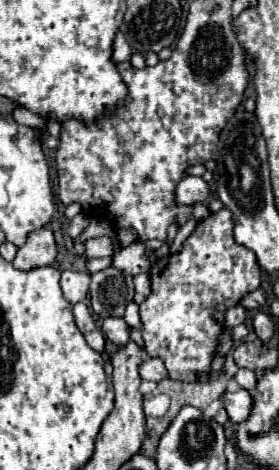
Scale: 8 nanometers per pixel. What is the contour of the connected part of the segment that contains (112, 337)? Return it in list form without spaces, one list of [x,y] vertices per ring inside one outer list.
[[[105,317],[101,329],[103,329],[105,337],[119,347],[129,341],[129,327],[123,317]]]

